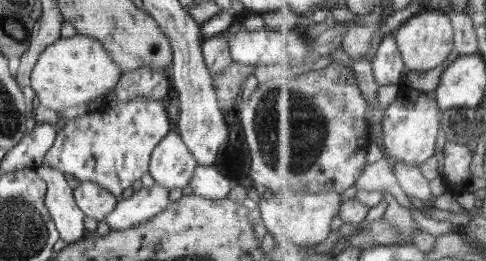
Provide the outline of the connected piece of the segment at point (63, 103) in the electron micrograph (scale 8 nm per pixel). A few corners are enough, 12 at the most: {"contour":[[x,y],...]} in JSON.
{"contour":[[93,38],[47,46],[36,110],[103,103],[123,71]]}

